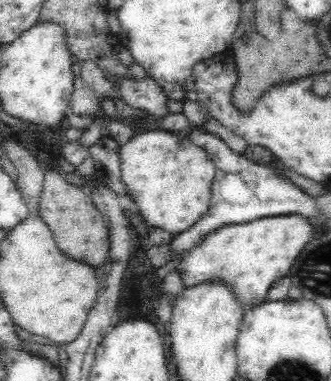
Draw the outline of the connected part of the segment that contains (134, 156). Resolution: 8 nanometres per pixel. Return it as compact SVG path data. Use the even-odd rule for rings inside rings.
M153 128L136 132L119 152L122 181L145 224L176 235L207 212L216 168L207 151L187 136Z

